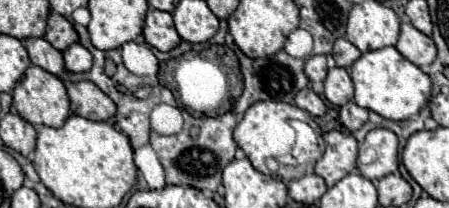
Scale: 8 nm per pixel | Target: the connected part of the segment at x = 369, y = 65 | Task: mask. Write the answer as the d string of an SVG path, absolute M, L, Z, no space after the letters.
M384 47L364 53L350 67L350 77L356 87L354 101L360 107L376 111L384 119L392 119L392 121L410 119L412 115L416 115L428 103L432 91L430 77L412 61L408 61L396 47Z

